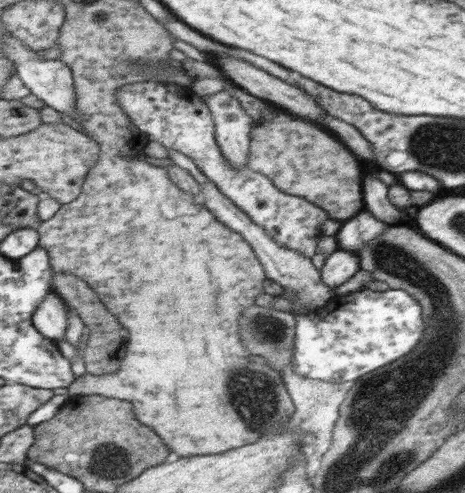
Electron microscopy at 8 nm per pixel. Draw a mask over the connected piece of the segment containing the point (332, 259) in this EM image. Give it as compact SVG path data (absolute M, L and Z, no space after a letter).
M337 249L326 256L326 260L318 270L321 282L329 288L343 284L351 275L359 270L358 258L352 253Z

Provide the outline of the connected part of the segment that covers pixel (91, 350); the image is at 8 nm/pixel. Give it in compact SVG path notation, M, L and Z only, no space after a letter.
M55 272L53 284L53 290L56 295L66 307L73 309L73 312L82 320L86 331L89 332L88 349L84 351L88 372L94 376L113 375L115 372L118 372L127 350L128 334L117 316L115 316L115 313L107 310L99 294L91 290L91 287L80 278L77 278L77 276Z

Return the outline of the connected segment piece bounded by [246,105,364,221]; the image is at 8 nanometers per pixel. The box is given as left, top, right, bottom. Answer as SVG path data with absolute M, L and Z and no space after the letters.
M272 105L277 111L271 120L254 123L248 134L249 152L246 166L259 172L284 193L303 197L327 212L327 218L339 221L355 216L361 208L359 162L341 144L319 130L319 126L299 120Z

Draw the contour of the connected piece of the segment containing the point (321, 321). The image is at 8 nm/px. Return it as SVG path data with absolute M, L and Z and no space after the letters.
M367 288L359 289L353 294L341 296L339 305L331 312L322 309L303 315L293 314L295 318L295 333L291 343L291 371L300 378L322 380L327 382L347 382L363 377L373 372L379 366L391 364L401 356L409 354L419 340L422 340L423 321L421 321L420 305L405 292L378 292Z

